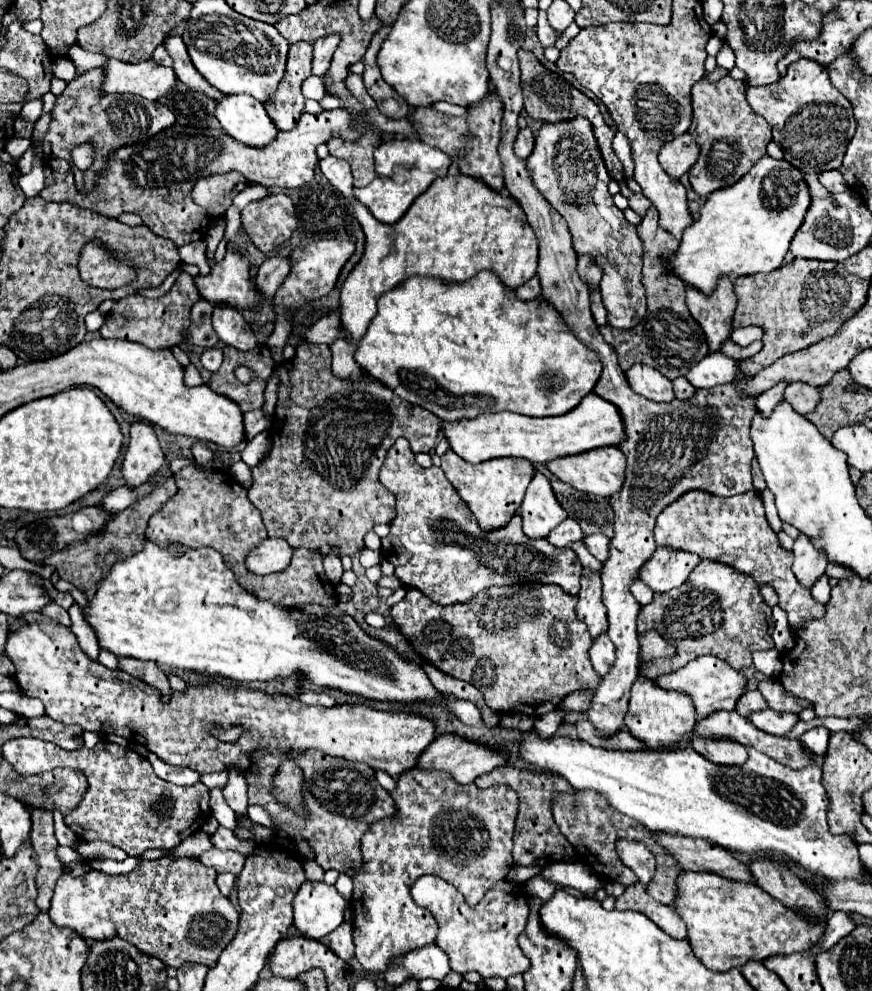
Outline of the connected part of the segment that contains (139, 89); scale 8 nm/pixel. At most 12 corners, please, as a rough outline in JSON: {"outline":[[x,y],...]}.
{"outline":[[108,58],[100,94],[158,100],[176,74],[154,60]]}

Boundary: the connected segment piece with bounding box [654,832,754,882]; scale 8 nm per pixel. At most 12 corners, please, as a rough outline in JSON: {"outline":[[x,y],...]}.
{"outline":[[672,834],[654,838],[684,870],[754,882],[722,846]]}

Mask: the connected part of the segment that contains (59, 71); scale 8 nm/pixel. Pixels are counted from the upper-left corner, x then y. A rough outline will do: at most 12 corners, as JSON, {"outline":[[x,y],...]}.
{"outline":[[54,58],[54,76],[70,82],[76,68],[68,58]]}

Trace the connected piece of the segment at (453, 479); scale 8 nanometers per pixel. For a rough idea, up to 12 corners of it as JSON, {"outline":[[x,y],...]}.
{"outline":[[452,450],[446,480],[484,532],[512,520],[534,476],[524,458],[474,464]]}

